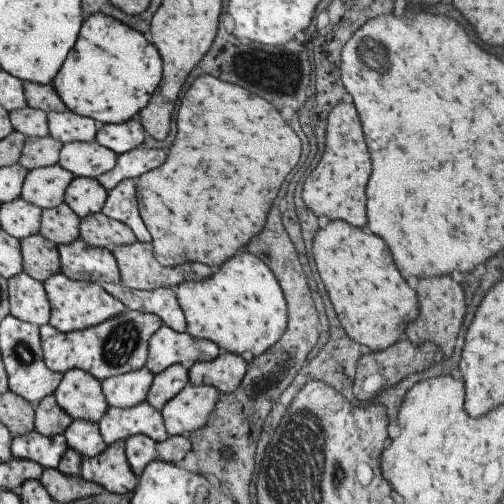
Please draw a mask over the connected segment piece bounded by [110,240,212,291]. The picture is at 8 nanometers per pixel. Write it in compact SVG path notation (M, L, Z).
M137 240L134 244L113 246L110 251L117 260L121 283L132 290L149 291L158 287L168 287L174 290L181 282L201 281L212 276L210 268L204 264L181 264L175 267L165 267L154 256L151 243L143 243Z

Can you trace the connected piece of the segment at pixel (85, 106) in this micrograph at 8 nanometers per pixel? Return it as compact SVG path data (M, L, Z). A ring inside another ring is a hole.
M94 13L84 19L78 42L52 85L68 109L103 125L128 122L139 114L150 102L162 75L162 57L146 35L113 16Z

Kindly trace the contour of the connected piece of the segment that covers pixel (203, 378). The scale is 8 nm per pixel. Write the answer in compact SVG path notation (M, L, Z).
M225 351L213 361L195 362L189 369L189 382L215 386L220 394L234 393L248 372L247 366L241 355Z

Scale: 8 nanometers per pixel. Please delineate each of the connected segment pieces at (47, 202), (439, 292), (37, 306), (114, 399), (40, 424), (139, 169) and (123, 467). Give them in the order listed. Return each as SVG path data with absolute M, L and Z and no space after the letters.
M59 163L29 170L21 188L21 197L42 210L57 207L64 202L65 190L74 177L75 174Z
M448 276L424 278L418 284L417 297L419 298L419 317L406 327L408 340L415 346L424 342L434 342L437 348L440 348L445 359L450 357L456 346L456 338L460 334L468 304L462 294L462 288Z
M24 271L7 281L10 315L38 326L48 324L51 306L43 283Z
M144 366L135 371L105 378L101 387L110 407L128 408L147 400L154 374Z
M48 395L35 404L35 430L44 436L62 434L73 418L58 404L54 395Z
M143 144L117 155L116 166L101 174L97 179L109 192L121 180L136 179L142 173L158 168L162 162L166 162L166 154L160 148L146 148Z
M125 441L108 445L97 457L82 458L80 476L118 494L132 493L139 483L127 461Z

